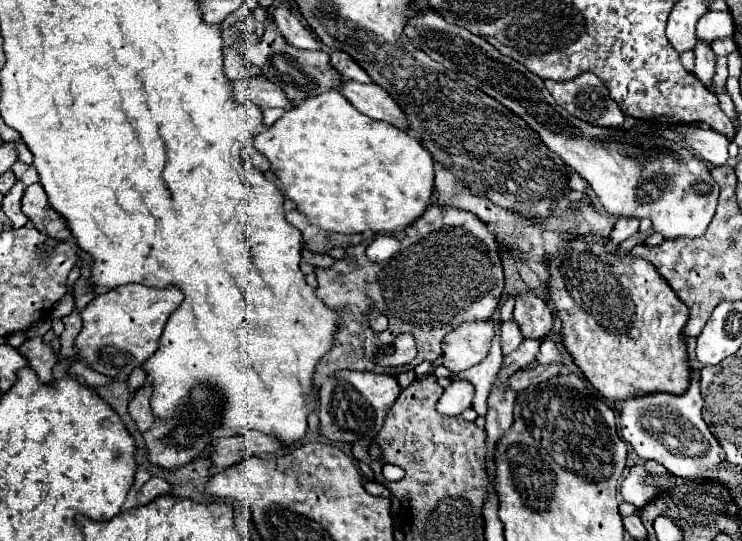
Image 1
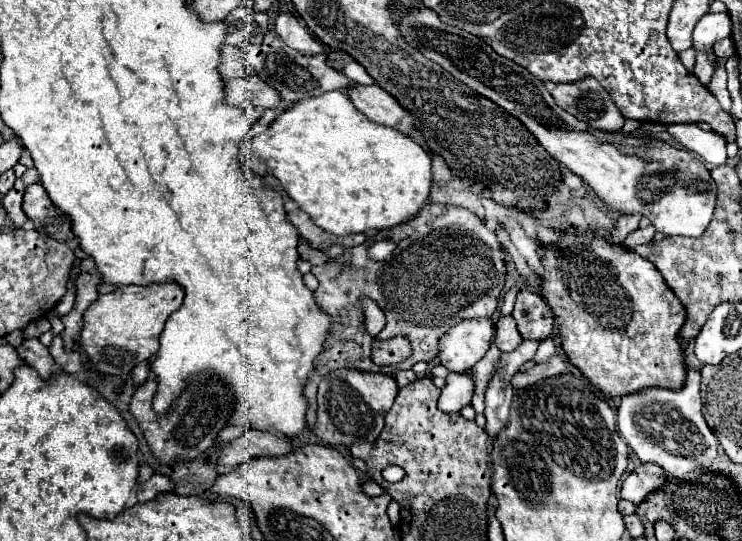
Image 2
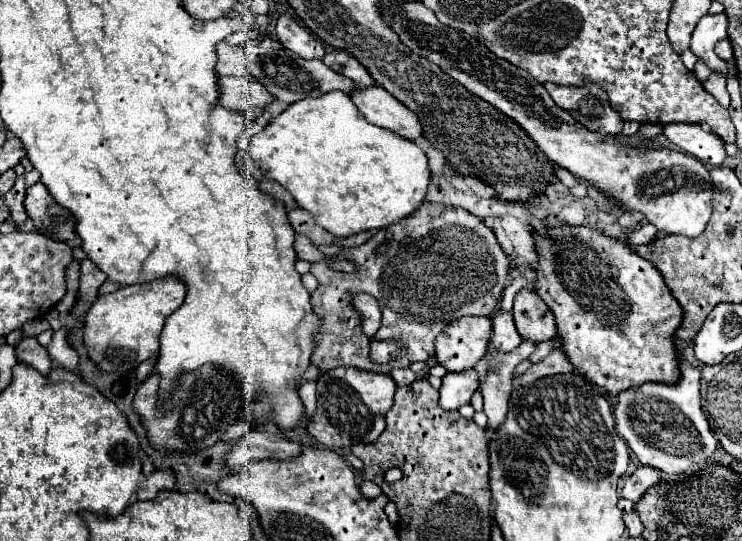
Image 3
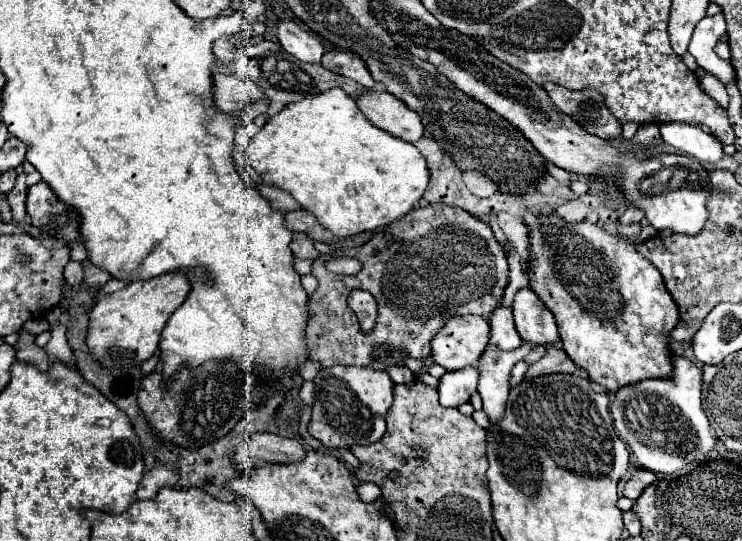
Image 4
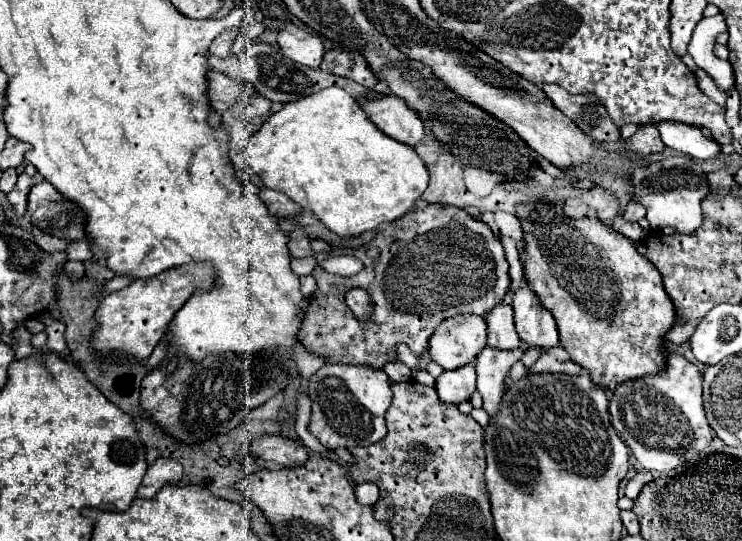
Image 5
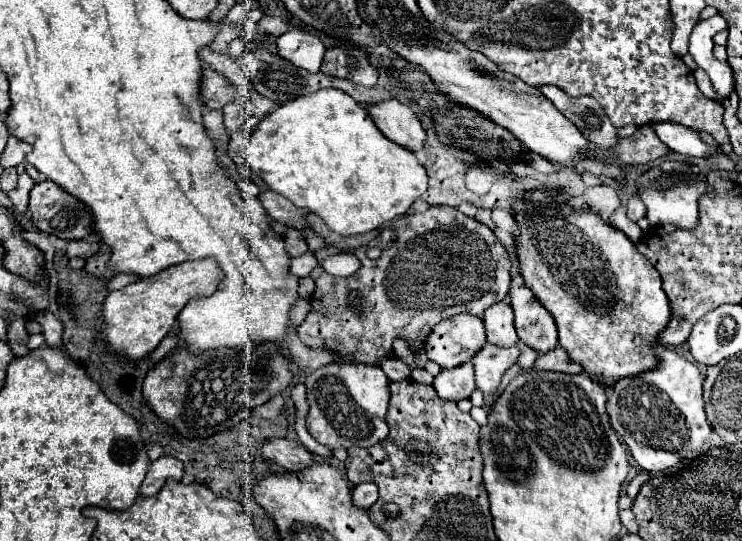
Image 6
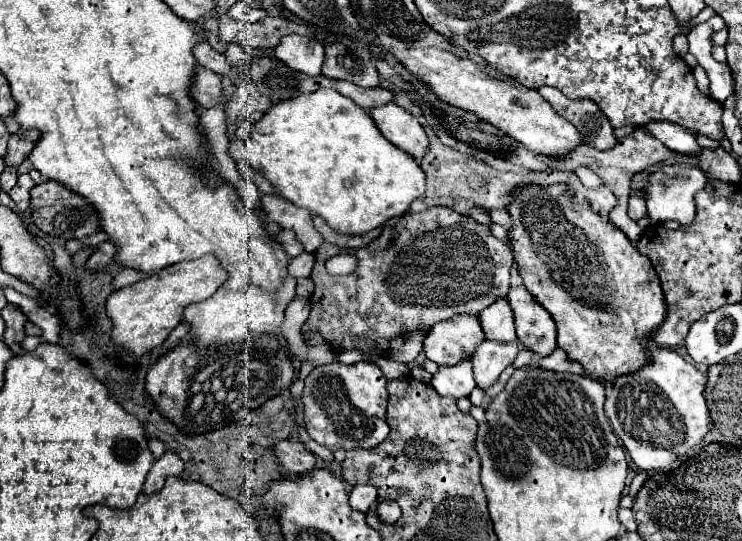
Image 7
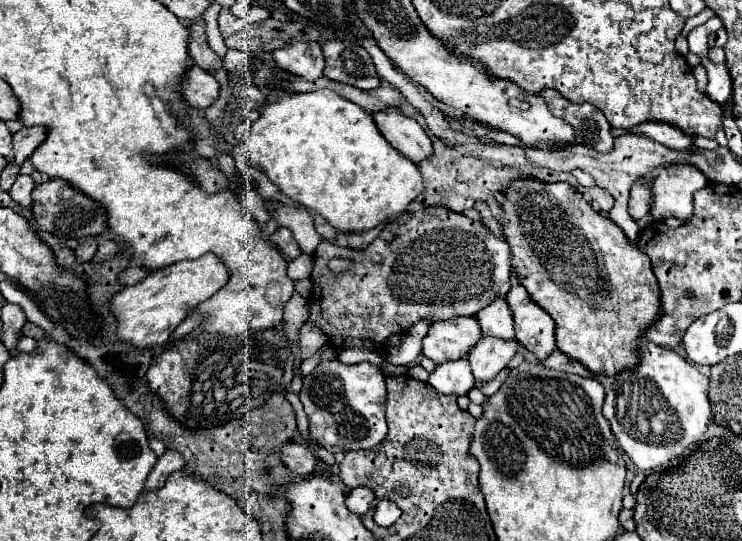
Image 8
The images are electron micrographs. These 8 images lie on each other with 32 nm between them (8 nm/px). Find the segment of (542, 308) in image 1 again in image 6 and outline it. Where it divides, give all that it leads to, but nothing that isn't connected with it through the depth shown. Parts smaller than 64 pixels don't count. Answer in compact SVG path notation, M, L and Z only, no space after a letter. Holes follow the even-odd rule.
M526 286L510 288L510 306L514 310L514 326L518 338L540 354L558 346L558 332L554 318L542 308L536 296Z

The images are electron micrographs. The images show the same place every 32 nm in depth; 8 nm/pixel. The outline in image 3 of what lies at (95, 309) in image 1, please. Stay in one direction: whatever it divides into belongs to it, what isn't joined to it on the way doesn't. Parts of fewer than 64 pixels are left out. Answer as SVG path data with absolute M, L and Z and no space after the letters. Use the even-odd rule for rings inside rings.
M164 276L144 284L124 286L112 294L100 296L86 312L84 344L90 358L106 372L126 372L158 352L158 336L166 318L180 308L186 298L186 284L178 276Z

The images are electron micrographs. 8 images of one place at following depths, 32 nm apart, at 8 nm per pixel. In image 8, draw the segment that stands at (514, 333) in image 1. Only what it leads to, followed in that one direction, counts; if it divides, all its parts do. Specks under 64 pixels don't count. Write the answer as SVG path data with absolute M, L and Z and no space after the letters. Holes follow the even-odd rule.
M496 298L492 304L482 308L476 314L476 320L478 320L484 336L496 336L496 338L502 338L502 340L514 338L512 312L510 312L504 298Z

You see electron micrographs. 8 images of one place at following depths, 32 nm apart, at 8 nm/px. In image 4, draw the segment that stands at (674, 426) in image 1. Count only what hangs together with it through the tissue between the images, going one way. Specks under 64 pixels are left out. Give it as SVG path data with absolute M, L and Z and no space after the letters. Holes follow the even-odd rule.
M672 354L672 372L666 378L640 380L616 390L610 412L620 440L628 442L642 468L666 478L694 470L712 452L716 436L702 410L702 370L684 356Z

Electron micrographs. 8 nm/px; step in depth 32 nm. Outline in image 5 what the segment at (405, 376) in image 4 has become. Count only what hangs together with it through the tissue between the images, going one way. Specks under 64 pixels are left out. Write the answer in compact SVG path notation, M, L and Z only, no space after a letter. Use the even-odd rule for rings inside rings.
M400 360L384 364L382 370L388 374L388 378L392 382L408 382L408 380L412 380L412 370L404 362L400 362Z

